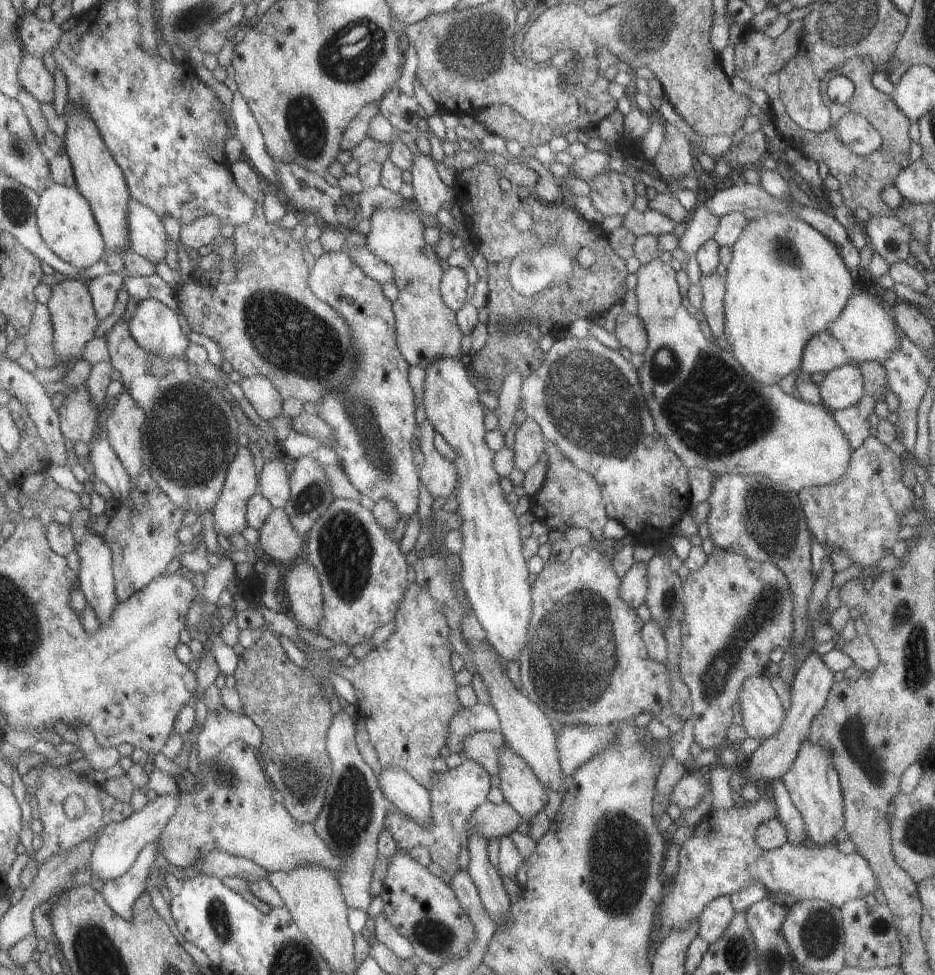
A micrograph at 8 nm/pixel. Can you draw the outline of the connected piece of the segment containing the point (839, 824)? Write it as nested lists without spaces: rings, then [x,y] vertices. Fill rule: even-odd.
[[[806,738],[800,744],[793,762],[780,778],[792,805],[804,822],[806,844],[825,846],[834,843],[837,832],[843,830],[844,818],[842,790],[838,774],[830,761],[830,754],[818,744],[810,743]]]

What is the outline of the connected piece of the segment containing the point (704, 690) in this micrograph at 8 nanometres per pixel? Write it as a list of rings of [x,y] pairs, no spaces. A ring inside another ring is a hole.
[[[727,549],[713,550],[706,555],[706,561],[697,568],[697,570],[689,571],[684,582],[682,582],[682,593],[684,594],[684,614],[680,618],[680,639],[681,648],[678,658],[678,674],[679,679],[687,686],[690,701],[692,704],[692,716],[693,722],[693,742],[698,744],[701,750],[715,750],[718,753],[725,745],[727,745],[725,730],[731,724],[731,717],[733,712],[731,711],[731,705],[736,702],[737,693],[740,689],[741,683],[747,677],[763,675],[765,674],[765,668],[770,663],[769,652],[777,646],[786,648],[790,645],[792,640],[792,598],[791,593],[783,573],[769,561],[754,561],[753,559],[744,557],[743,555],[729,552]]]

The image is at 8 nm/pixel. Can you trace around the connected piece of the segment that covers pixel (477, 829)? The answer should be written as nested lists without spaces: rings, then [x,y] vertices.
[[[504,800],[501,804],[494,804],[485,801],[475,809],[468,828],[470,834],[482,834],[491,840],[513,834],[521,822],[528,823],[529,820],[525,820],[509,802]]]

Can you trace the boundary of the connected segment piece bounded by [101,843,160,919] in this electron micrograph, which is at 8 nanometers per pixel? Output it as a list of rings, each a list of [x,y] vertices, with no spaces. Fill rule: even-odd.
[[[151,843],[144,846],[128,873],[103,883],[101,891],[105,900],[123,918],[130,918],[137,899],[146,892],[147,878],[153,872],[155,856],[159,853],[157,844]]]

